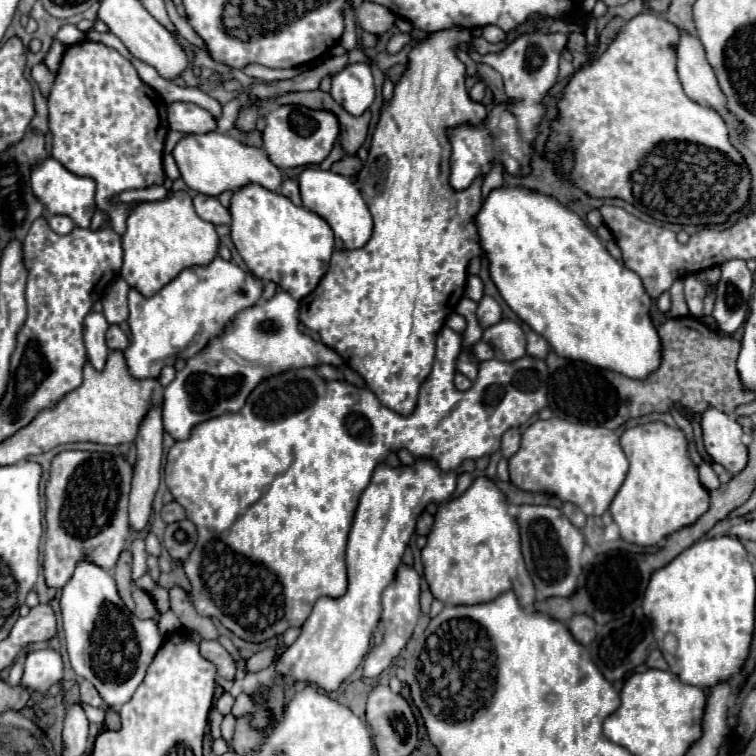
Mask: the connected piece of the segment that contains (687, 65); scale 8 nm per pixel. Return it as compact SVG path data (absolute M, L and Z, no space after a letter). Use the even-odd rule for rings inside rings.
M680 29L680 43L676 47L676 71L684 93L692 101L716 109L724 117L728 127L740 129L740 123L726 109L724 93L720 91L714 71L706 61L706 53L700 39L684 29Z

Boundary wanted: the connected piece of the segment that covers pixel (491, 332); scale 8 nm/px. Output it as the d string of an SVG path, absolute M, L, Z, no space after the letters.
M502 319L500 323L484 329L482 339L494 349L496 357L502 361L516 361L526 355L526 337L518 323Z

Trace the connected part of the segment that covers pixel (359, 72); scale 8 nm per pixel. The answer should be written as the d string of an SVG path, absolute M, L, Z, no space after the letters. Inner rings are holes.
M354 63L334 75L330 95L348 113L362 115L374 101L374 81L370 65Z

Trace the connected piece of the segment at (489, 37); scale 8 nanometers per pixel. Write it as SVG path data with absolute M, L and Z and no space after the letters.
M488 25L488 27L482 29L482 37L484 37L488 43L500 43L500 41L504 41L506 33L504 33L502 29L494 27L494 25Z

